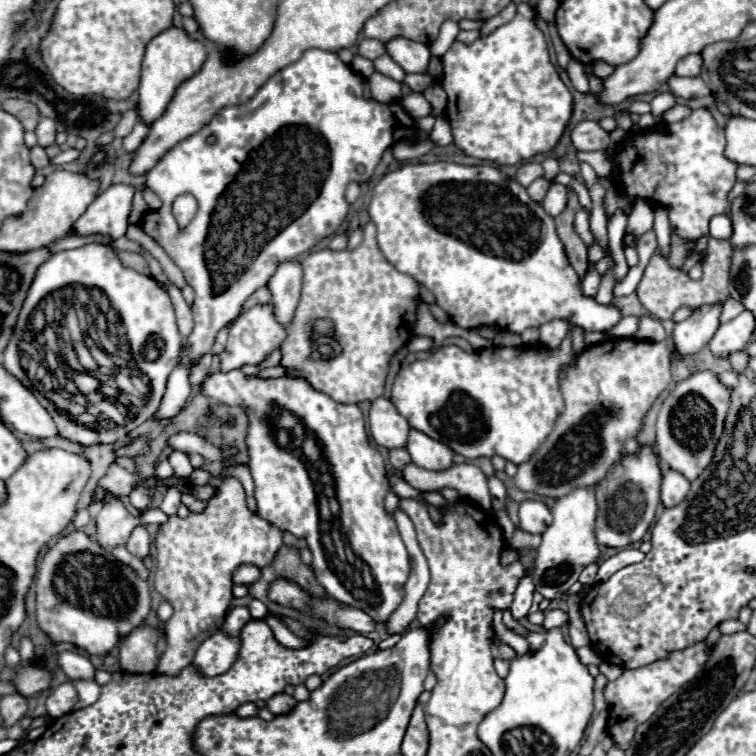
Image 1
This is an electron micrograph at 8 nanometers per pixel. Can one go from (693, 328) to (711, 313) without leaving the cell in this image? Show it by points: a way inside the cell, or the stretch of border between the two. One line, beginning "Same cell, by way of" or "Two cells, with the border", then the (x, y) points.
Same cell, by way of (703, 324)

